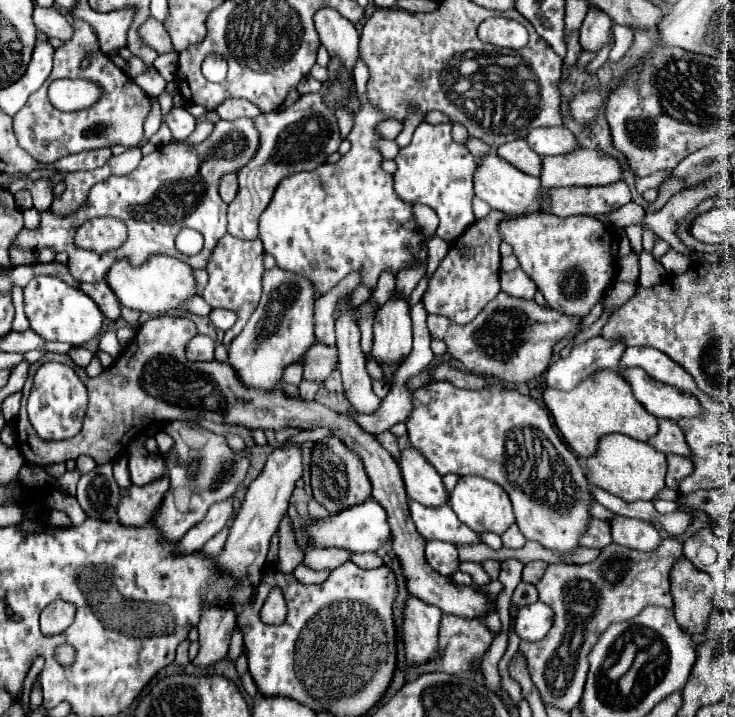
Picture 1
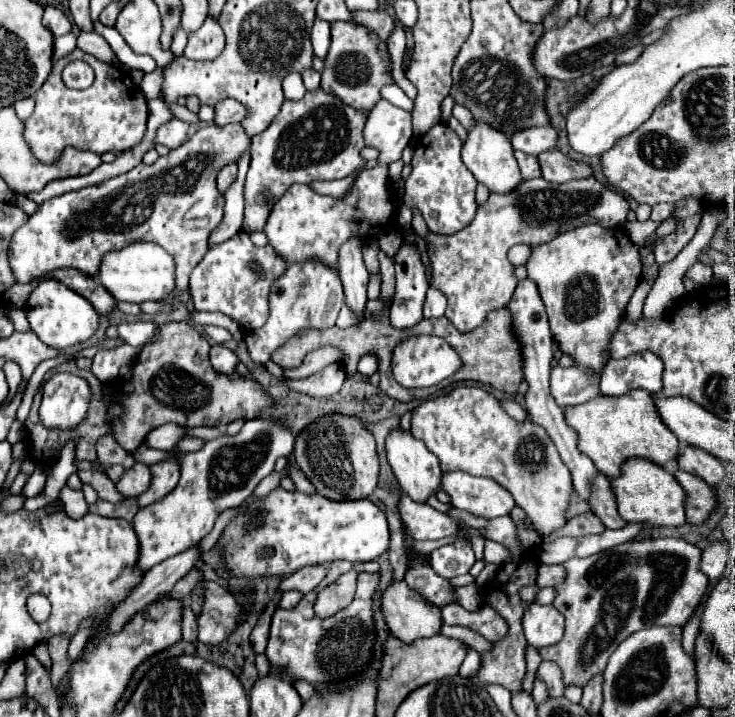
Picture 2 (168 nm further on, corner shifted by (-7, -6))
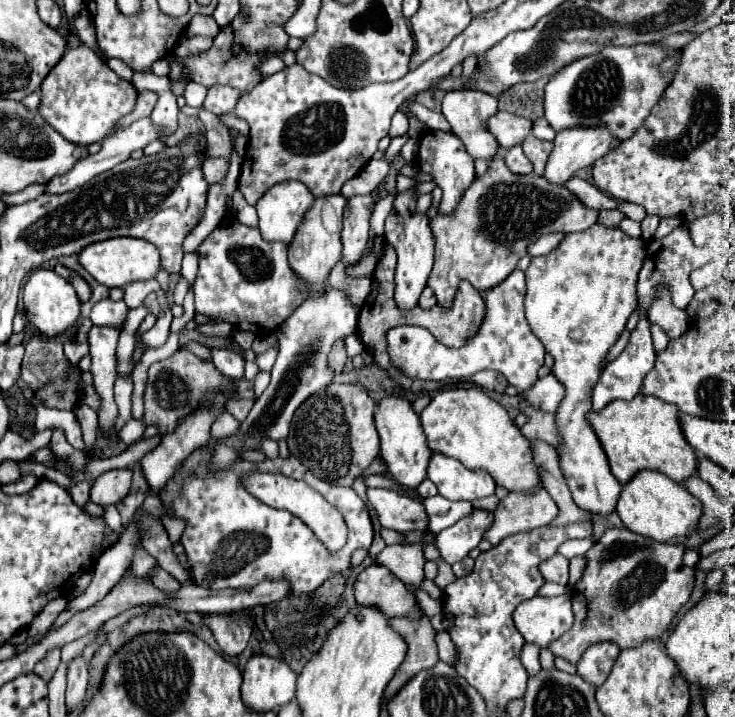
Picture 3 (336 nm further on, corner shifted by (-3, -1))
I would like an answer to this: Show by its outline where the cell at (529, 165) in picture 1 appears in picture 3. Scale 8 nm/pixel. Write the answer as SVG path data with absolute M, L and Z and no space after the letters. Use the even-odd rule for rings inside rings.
M517 145L505 153L505 163L513 173L533 173L531 161L525 157L523 149Z

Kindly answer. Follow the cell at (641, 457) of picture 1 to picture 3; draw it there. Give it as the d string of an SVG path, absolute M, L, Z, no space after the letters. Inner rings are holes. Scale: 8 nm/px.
M643 469L629 483L623 485L617 513L629 531L665 543L697 529L697 521L701 517L701 503L697 501L697 497L687 493L681 483L663 477L663 473L659 471Z

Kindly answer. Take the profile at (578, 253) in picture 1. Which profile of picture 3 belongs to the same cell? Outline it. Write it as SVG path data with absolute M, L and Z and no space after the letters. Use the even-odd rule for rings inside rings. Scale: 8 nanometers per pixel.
M595 223L593 227L589 227L585 231L565 233L559 247L555 247L547 255L533 257L531 265L525 271L527 321L533 329L533 333L545 345L547 353L553 355L553 359L555 359L553 373L555 373L555 377L559 377L559 381L567 389L567 395L557 409L557 427L563 437L563 445L561 445L561 453L559 453L563 475L567 477L567 485L573 493L575 503L581 509L603 515L603 517L607 517L615 511L615 505L621 495L621 483L613 477L605 451L603 451L595 431L591 429L585 413L591 409L591 393L599 381L601 369L605 365L605 357L607 357L609 349L615 345L615 341L619 339L621 331L625 329L629 315L637 307L635 285L637 285L639 269L643 267L643 261L645 261L645 247L643 247L641 239L633 239L633 237L625 235L619 227L615 229L615 227L605 227L605 225Z

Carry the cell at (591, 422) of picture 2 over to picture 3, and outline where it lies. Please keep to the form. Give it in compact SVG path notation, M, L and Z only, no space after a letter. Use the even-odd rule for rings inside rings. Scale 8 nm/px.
M639 393L631 401L611 401L611 405L605 405L599 413L591 409L591 413L587 413L587 421L591 421L591 427L609 459L611 473L621 481L621 485L641 469L659 471L681 483L685 477L695 473L697 453L685 441L677 415L679 409L675 409L675 405L667 405L665 401L659 401L659 397Z

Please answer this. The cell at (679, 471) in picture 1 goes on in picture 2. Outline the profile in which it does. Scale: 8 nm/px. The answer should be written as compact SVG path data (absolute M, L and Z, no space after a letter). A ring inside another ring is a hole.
M675 470L673 476L687 492L687 522L703 524L717 506L715 490L707 486L707 482L703 482L701 478L695 478L693 474L687 474L683 470Z

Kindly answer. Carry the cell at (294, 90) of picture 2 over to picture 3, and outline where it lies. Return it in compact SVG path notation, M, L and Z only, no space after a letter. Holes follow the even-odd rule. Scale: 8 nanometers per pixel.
M270 57L263 65L261 65L263 80L283 69L285 69L285 65L280 57Z

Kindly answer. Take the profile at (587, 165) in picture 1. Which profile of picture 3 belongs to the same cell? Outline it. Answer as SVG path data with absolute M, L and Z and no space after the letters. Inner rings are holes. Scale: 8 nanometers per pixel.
M527 137L527 141L523 143L523 151L529 157L529 161L535 167L537 175L543 175L543 169L547 165L547 157L551 155L553 143L551 141L541 141L537 137Z

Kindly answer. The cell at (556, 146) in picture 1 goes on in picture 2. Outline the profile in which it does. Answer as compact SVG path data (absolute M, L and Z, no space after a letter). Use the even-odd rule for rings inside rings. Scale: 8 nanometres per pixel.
M549 124L547 126L533 126L533 128L517 130L511 136L511 144L513 144L515 150L521 150L521 152L533 154L533 156L537 156L543 150L555 148L555 142L557 142L557 134Z

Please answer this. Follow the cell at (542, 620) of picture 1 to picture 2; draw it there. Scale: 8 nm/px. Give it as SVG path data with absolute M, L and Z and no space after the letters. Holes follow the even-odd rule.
M533 602L523 616L525 638L533 648L545 648L563 638L565 618L555 606L543 606Z

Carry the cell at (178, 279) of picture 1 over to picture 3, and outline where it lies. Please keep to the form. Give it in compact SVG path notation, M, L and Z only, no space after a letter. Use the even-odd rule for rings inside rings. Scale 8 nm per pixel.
M119 237L119 239L109 239L109 241L99 241L89 245L79 253L81 265L105 287L113 289L125 289L129 283L135 281L149 281L155 279L159 269L161 269L161 257L155 245L143 239L133 239L133 237Z

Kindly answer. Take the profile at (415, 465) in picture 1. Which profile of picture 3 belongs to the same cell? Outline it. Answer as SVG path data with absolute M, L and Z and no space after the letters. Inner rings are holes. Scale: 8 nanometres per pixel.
M385 397L379 403L379 411L375 413L375 427L381 437L381 457L385 463L389 463L387 471L393 475L397 483L415 489L427 477L425 473L431 459L431 451L427 447L419 415L413 411L407 399Z

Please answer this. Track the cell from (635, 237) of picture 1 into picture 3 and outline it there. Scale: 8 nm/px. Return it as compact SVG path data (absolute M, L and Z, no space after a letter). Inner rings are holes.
M661 285L655 289L655 301L651 301L651 309L647 311L647 317L651 323L659 325L671 339L683 335L689 327L689 315L685 309L675 309L669 289L661 289Z

